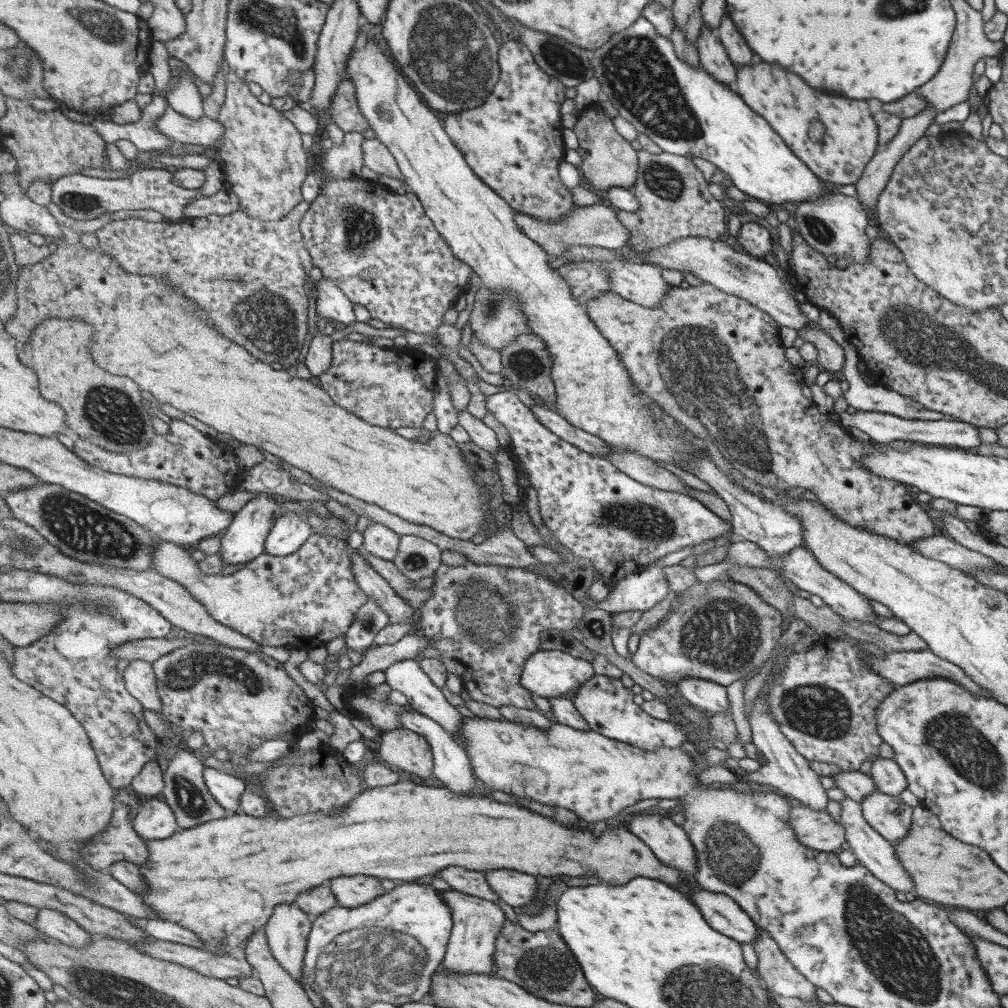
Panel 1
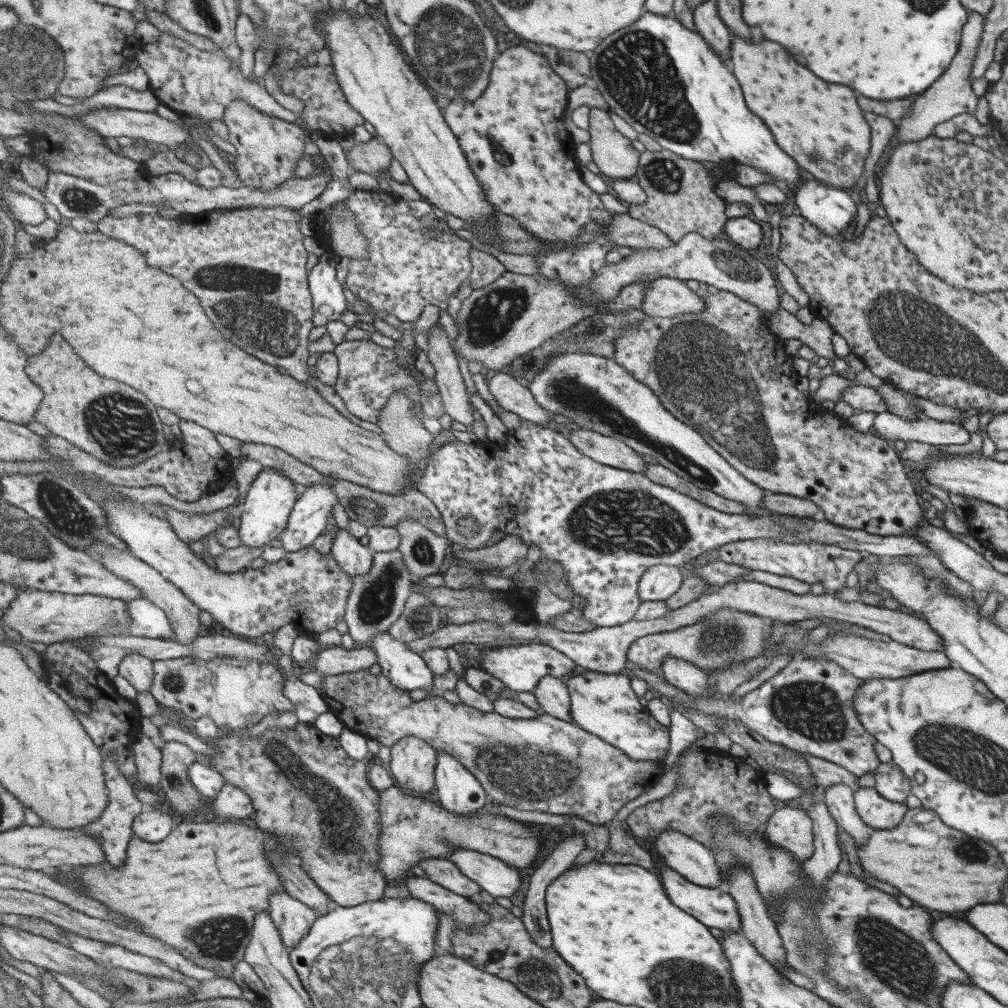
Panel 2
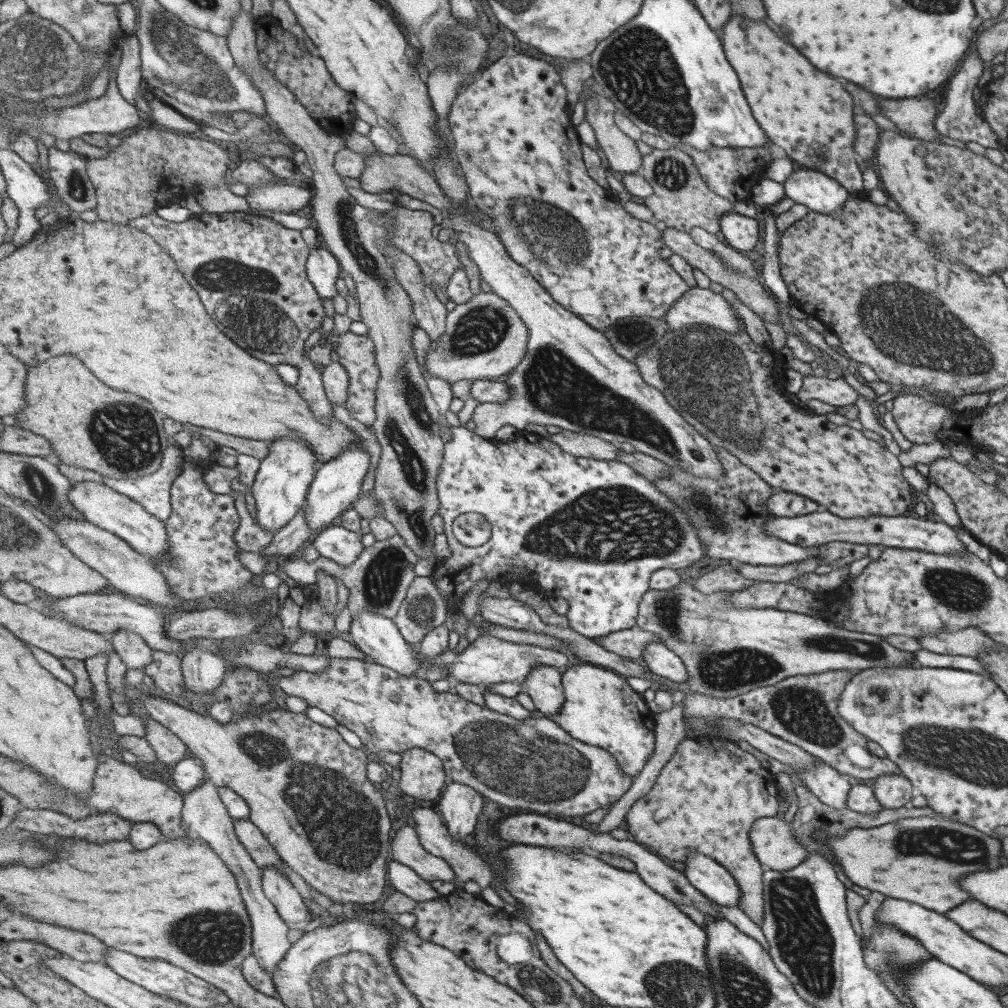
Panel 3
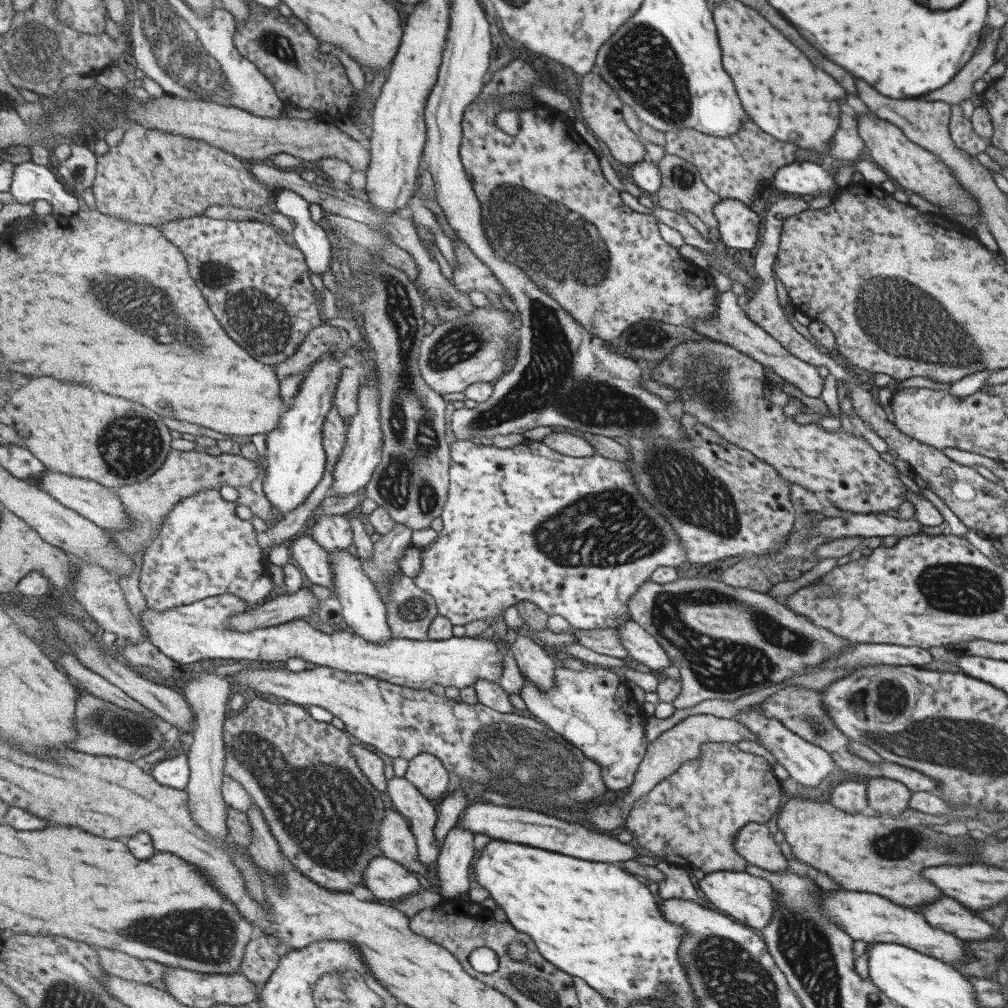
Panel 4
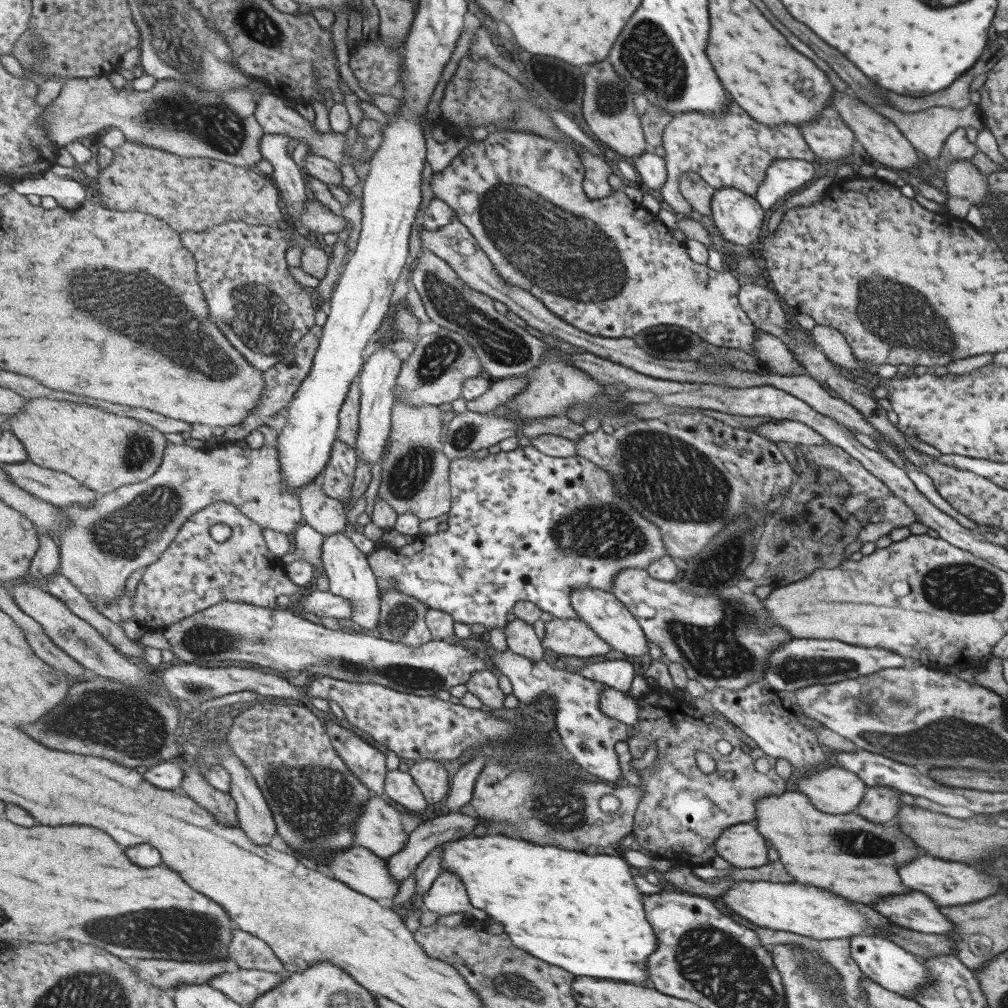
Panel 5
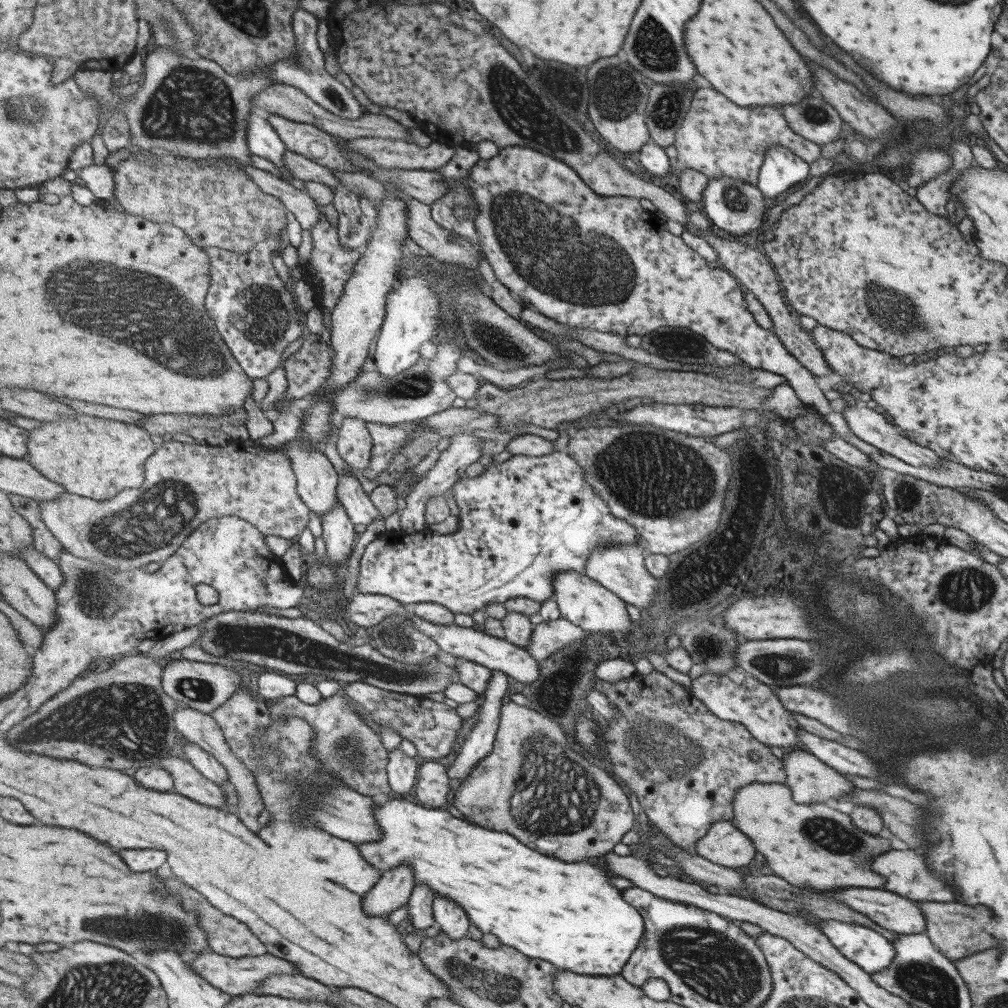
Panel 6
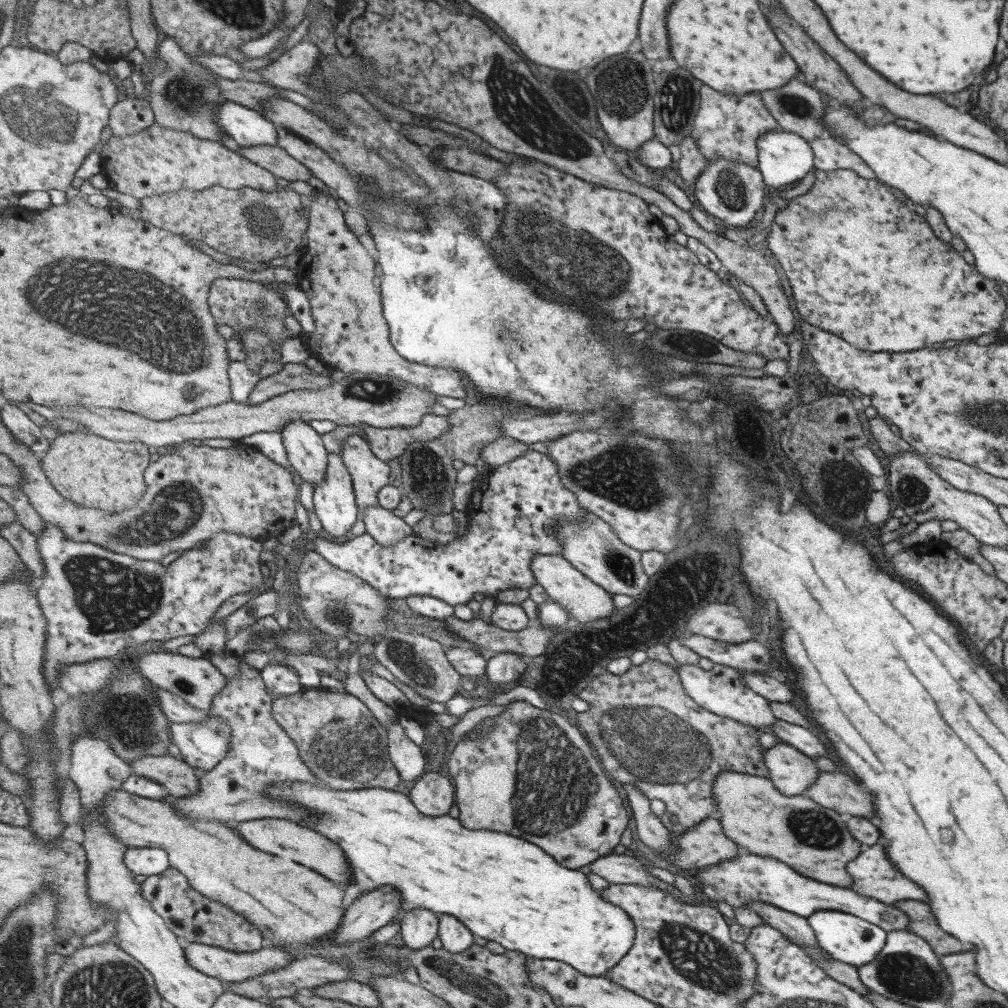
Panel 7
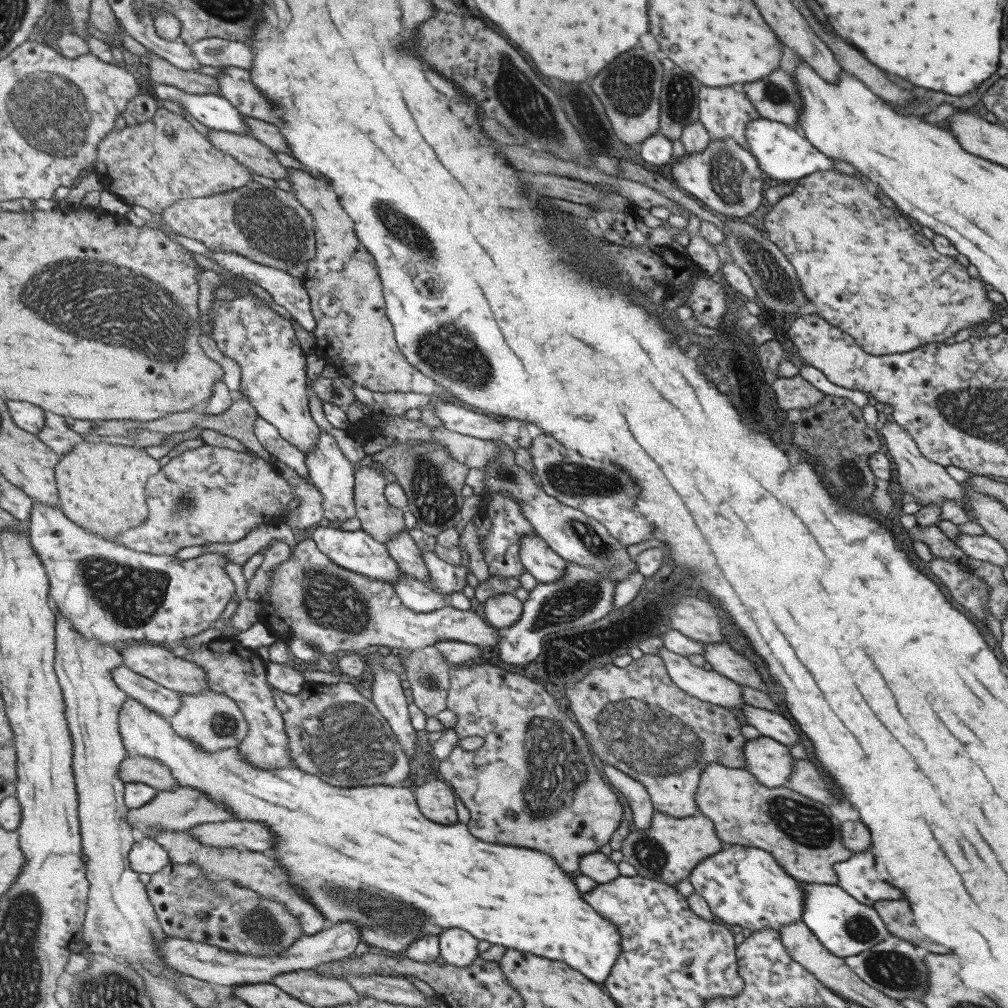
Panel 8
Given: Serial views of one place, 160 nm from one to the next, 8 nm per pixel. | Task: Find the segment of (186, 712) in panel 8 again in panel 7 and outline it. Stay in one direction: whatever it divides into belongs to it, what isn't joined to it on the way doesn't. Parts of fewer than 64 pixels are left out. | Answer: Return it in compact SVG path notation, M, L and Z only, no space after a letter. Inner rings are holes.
M213 712L202 723L172 723L172 742L181 751L185 762L205 771L213 770L232 748L232 726Z

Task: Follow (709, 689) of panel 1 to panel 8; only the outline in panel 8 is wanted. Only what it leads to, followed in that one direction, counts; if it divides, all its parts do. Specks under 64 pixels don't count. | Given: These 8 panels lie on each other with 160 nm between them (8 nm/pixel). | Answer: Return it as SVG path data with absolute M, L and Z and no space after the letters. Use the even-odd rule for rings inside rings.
M523 538L521 559L525 569L541 584L559 582L565 576L568 561L548 546L543 538Z

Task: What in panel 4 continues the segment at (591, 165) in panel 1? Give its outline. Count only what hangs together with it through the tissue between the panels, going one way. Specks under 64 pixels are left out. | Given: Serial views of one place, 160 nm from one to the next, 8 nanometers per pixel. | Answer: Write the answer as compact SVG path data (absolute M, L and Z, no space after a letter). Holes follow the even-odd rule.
M587 74L583 78L583 94L580 98L580 110L587 126L592 129L592 133L599 138L600 143L605 149L609 158L623 165L636 165L643 162L647 158L645 151L645 141L639 138L623 120L623 100L619 98L619 94L613 90L613 86L609 86L601 74Z

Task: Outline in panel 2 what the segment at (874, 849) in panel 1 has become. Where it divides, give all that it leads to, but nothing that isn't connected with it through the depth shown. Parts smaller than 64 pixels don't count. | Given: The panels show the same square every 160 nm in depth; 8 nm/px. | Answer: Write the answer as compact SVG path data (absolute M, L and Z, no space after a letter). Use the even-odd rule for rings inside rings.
M829 786L824 788L821 797L837 828L843 829L854 840L857 848L864 845L872 828L856 813L852 793L847 786Z

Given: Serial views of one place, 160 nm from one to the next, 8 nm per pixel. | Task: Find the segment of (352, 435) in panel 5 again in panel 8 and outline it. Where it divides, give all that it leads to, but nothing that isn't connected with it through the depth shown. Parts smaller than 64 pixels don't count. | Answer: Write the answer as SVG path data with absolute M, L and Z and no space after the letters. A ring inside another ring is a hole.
M361 466L356 472L354 488L357 518L364 532L382 544L407 529L403 509L392 506L385 496L387 480L383 472Z

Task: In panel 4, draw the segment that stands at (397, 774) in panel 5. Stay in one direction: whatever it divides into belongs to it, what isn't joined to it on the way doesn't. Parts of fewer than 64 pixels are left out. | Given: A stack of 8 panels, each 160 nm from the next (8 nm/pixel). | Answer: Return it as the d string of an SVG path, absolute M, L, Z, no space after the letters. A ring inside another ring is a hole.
M406 776L388 779L388 790L394 808L406 816L412 824L415 834L420 861L424 864L436 862L441 854L443 844L435 836L435 827L439 815L435 806L419 790L413 786Z

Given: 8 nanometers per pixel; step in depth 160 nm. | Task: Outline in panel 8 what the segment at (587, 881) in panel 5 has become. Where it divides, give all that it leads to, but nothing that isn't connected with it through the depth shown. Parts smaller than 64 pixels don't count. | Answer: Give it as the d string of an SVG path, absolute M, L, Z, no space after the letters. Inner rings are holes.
M128 697L120 712L120 733L122 734L125 748L129 756L146 756L147 758L156 758L163 764L166 764L176 778L181 787L191 787L203 791L205 795L210 796L215 802L224 804L228 810L234 813L239 820L256 820L264 822L273 832L277 834L277 844L275 844L275 856L277 860L287 868L293 884L307 896L307 898L321 911L322 916L330 921L331 926L340 924L340 922L356 922L362 934L362 940L389 952L406 952L406 950L419 940L424 934L434 934L440 936L450 928L461 928L470 932L475 938L485 940L491 944L500 944L506 948L514 948L528 953L535 953L537 956L549 958L551 960L566 962L575 970L582 972L587 978L596 983L603 984L606 978L612 973L616 960L620 957L622 951L622 936L620 930L614 922L603 918L593 906L587 904L581 896L583 892L577 890L574 878L570 878L557 866L557 861L546 852L539 850L527 850L527 848L515 848L515 846L501 846L501 844L489 844L473 836L468 827L468 823L457 822L455 824L445 824L433 822L421 814L417 808L417 798L415 792L409 788L401 786L361 786L355 788L339 788L331 786L331 783L323 782L320 776L306 773L295 764L287 768L265 770L256 767L252 762L244 759L238 747L213 751L206 751L201 745L194 743L187 737L182 737L172 725L170 718L155 712L152 708L141 704L138 700Z

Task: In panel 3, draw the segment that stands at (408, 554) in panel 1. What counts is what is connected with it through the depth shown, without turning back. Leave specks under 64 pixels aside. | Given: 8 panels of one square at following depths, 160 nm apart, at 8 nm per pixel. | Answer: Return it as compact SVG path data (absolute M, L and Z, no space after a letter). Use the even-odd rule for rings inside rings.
M241 9L236 21L233 23L231 36L228 44L231 48L233 58L237 66L246 72L254 82L255 88L263 94L263 100L268 106L268 115L280 126L286 136L286 140L296 148L302 149L307 156L313 176L314 194L313 218L316 220L323 241L328 249L338 258L340 267L346 271L354 280L357 298L360 305L362 322L368 327L368 333L376 343L376 359L380 366L381 376L376 390L376 413L377 420L373 424L375 437L381 446L380 461L374 470L374 488L372 494L385 508L385 518L389 520L398 530L398 535L405 538L407 546L421 559L432 558L433 542L437 532L431 528L433 516L439 515L441 507L440 488L438 478L442 466L444 466L444 456L446 442L441 438L441 418L439 418L439 406L431 396L429 384L425 380L424 372L419 368L418 354L413 348L413 332L417 326L415 320L414 307L412 306L411 295L396 277L396 270L391 261L386 257L376 243L380 234L379 227L369 218L368 209L361 206L360 202L353 194L348 191L345 182L341 180L341 175L336 172L336 154L345 148L345 140L337 134L327 134L319 125L316 119L310 116L308 108L303 106L296 95L289 88L279 82L269 71L261 65L259 50L257 50L257 36L255 36L254 13L247 13Z

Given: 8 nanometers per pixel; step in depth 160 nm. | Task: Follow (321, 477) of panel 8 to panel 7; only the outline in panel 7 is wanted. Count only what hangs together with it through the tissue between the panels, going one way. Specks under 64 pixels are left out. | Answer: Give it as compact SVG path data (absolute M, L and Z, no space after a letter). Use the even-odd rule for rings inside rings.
M341 454L328 456L328 469L325 478L314 487L314 503L324 533L332 540L345 540L350 536L351 528L361 520L360 507L357 505L354 480Z

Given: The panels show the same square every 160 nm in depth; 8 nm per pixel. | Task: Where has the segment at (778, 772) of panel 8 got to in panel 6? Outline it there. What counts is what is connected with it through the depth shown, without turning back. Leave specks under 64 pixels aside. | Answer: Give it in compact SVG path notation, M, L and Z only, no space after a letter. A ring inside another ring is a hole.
M800 748L784 751L780 758L781 768L785 773L785 785L789 788L793 802L801 804L823 803L827 800L839 802L841 797L852 793L854 786L843 774L817 760L811 753Z

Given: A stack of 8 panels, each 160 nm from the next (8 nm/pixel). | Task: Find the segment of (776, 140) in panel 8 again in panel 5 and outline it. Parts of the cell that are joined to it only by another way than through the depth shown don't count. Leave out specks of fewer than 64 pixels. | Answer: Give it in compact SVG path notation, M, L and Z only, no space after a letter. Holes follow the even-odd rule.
M800 159L775 160L765 170L753 197L764 211L773 209L785 194L803 188L807 182L811 183L814 172L809 162Z

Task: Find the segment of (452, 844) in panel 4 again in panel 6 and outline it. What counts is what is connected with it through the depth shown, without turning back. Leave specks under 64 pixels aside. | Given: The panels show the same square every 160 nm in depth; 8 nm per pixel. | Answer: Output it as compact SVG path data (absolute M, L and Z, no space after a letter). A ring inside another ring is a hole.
M437 894L434 900L435 920L440 930L452 940L459 940L469 932L470 917L467 911L454 900Z

